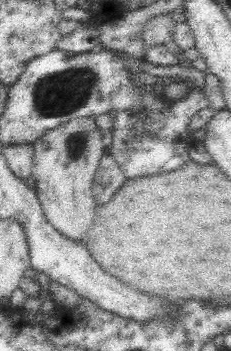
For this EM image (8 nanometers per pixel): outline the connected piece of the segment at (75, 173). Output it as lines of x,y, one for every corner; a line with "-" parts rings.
90,115
67,120
31,143
35,150
32,187
44,216
56,231
79,243
86,239
97,207
93,197
93,180
105,152
102,137
96,117

